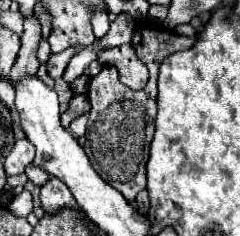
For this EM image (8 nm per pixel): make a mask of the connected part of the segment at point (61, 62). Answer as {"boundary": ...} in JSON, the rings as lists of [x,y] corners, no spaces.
{"boundary":[[[71,47],[71,49],[65,49],[65,51],[61,51],[61,53],[57,53],[57,55],[51,55],[49,57],[49,61],[47,61],[47,71],[49,71],[49,75],[53,77],[53,79],[59,79],[59,77],[63,77],[63,73],[65,73],[65,67],[67,67],[67,63],[69,63],[69,59],[73,57],[73,55],[77,55],[79,51],[83,51],[85,47]]]}

